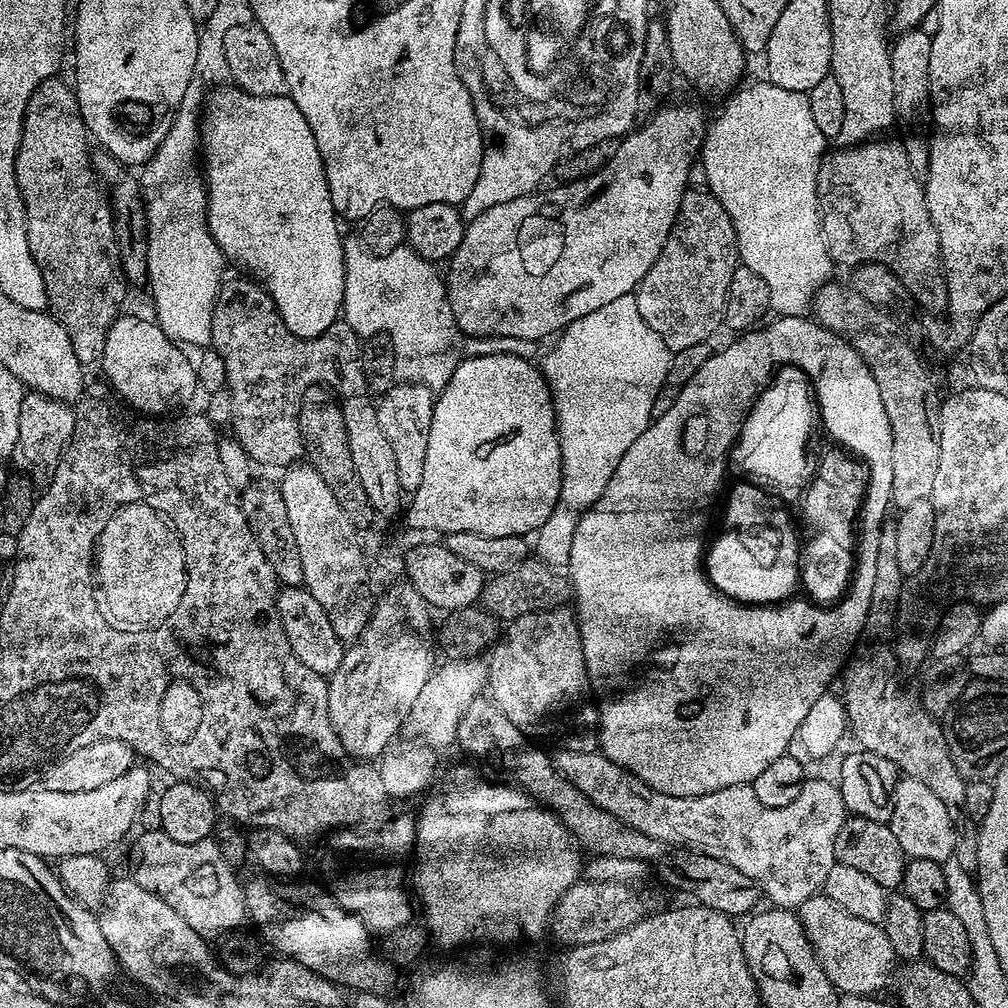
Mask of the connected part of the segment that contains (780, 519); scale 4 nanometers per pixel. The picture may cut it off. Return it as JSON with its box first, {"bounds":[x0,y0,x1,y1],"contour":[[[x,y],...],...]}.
{"bounds":[704,484,802,604],"contour":[[[734,484],[736,485],[729,490],[728,501],[724,504],[724,521],[720,524],[720,533],[713,540],[711,537],[704,553],[704,570],[708,581],[722,595],[731,596],[740,604],[778,604],[787,601],[801,583],[802,549],[801,541],[796,541],[796,528],[784,509],[787,507],[754,484]]]}

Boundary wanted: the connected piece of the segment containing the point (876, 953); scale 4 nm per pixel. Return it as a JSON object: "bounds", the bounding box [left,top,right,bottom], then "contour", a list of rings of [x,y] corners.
{"bounds":[798,894,898,996],"contour":[[[823,894],[806,898],[799,906],[798,915],[822,970],[826,970],[826,978],[830,978],[837,992],[846,996],[876,996],[893,983],[898,957],[880,924],[846,914],[838,902]]]}

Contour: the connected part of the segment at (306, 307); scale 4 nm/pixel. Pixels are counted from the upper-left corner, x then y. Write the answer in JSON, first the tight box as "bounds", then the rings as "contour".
{"bounds":[200,86,345,340],"contour":[[[216,86],[209,91],[206,103],[202,109],[200,122],[200,150],[202,153],[202,179],[204,187],[208,189],[208,229],[225,261],[234,263],[245,273],[249,273],[252,266],[258,266],[258,271],[252,276],[262,277],[266,274],[274,286],[277,298],[282,298],[282,312],[280,318],[288,330],[296,336],[309,340],[322,334],[340,315],[344,304],[344,249],[345,241],[340,241],[340,224],[334,202],[330,198],[330,186],[326,182],[326,170],[322,166],[322,158],[318,154],[318,142],[312,140],[310,122],[302,118],[302,110],[296,108],[292,97],[283,96],[255,96],[242,91],[235,86]]]}

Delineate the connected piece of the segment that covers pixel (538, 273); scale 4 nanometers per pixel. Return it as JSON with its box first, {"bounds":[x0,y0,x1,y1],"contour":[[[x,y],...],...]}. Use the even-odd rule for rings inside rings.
{"bounds":[446,104,706,342],"contour":[[[680,104],[677,108],[668,107],[657,108],[651,116],[643,121],[644,125],[637,132],[629,131],[627,133],[629,136],[616,144],[616,152],[610,158],[610,162],[606,162],[594,174],[584,176],[569,184],[561,183],[556,186],[560,188],[545,187],[543,190],[530,193],[529,196],[513,198],[510,202],[490,206],[490,210],[478,214],[478,218],[467,221],[462,246],[458,246],[458,250],[446,264],[446,268],[449,268],[448,276],[446,272],[446,287],[450,310],[454,314],[458,326],[467,336],[505,336],[506,338],[530,338],[544,342],[547,341],[547,336],[555,337],[563,332],[566,326],[570,326],[570,322],[574,322],[586,314],[591,314],[593,310],[598,310],[609,302],[614,302],[614,298],[622,298],[635,293],[642,278],[646,278],[650,266],[654,266],[658,254],[662,254],[662,246],[666,246],[666,238],[674,226],[684,193],[690,188],[688,175],[692,172],[692,164],[694,168],[700,148],[704,144],[706,119],[704,120],[703,110],[695,108],[692,104]]]}

